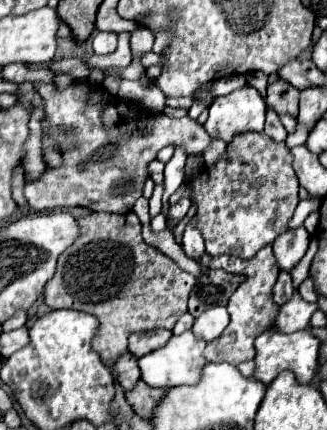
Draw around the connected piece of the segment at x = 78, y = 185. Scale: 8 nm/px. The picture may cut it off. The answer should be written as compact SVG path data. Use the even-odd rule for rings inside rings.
M55 81L39 83L38 92L45 99L45 115L51 125L61 131L75 131L75 145L61 151L63 163L59 167L47 167L39 179L25 181L25 199L33 211L47 211L55 207L87 207L91 211L119 213L133 211L135 201L143 195L143 185L149 163L157 157L159 149L173 143L183 145L189 155L199 155L209 145L211 137L203 125L191 117L173 119L165 113L139 109L139 105L123 105L115 97L109 97L103 85L91 81L73 81L59 89ZM109 101L115 101L119 121L113 129L103 125L103 109Z

